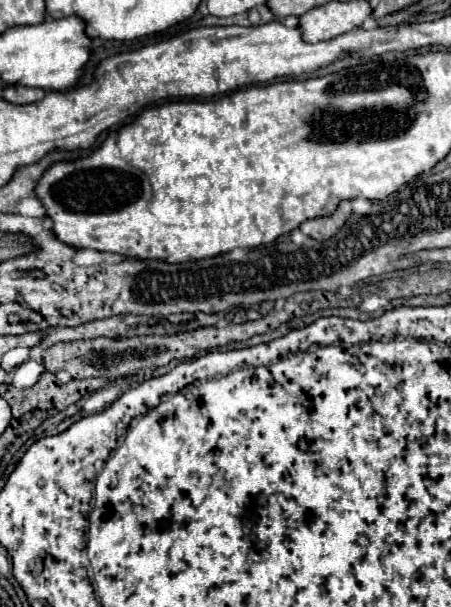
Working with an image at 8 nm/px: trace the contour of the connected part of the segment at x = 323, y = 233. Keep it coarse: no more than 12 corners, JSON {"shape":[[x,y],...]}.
{"shape":[[340,202],[330,216],[302,222],[298,228],[314,238],[332,238],[348,220],[350,202]]}

